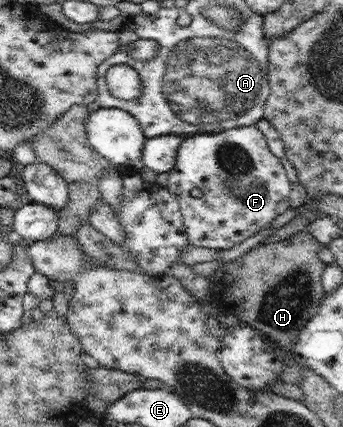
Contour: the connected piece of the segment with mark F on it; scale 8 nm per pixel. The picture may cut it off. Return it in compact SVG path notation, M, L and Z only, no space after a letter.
M256 126L184 138L165 187L175 196L192 245L224 250L245 241L283 215L289 207L291 181Z

